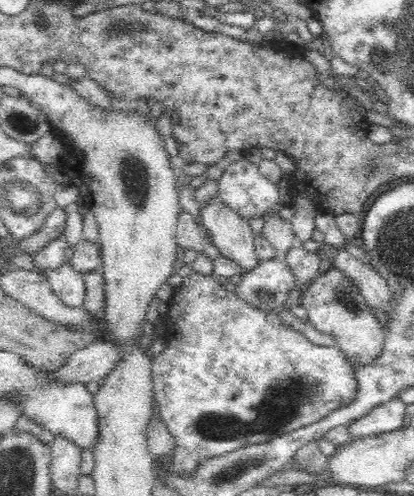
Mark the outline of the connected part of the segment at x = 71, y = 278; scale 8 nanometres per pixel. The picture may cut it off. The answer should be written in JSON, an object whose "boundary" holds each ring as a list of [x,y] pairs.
{"boundary":[[[64,260],[58,267],[46,272],[52,290],[66,306],[83,308],[86,298],[84,274],[77,272],[68,260]]]}

